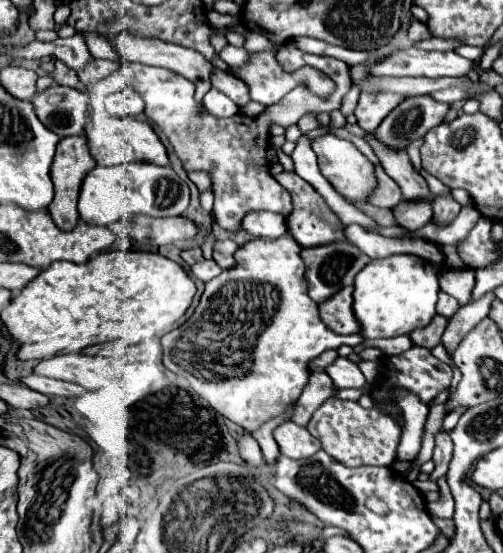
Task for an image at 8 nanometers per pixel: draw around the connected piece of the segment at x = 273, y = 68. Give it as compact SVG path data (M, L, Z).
M261 53L257 57L251 57L251 63L233 69L235 77L245 81L251 91L251 99L259 101L263 105L279 103L281 97L285 97L297 83L291 73L285 73L275 57L275 53Z

